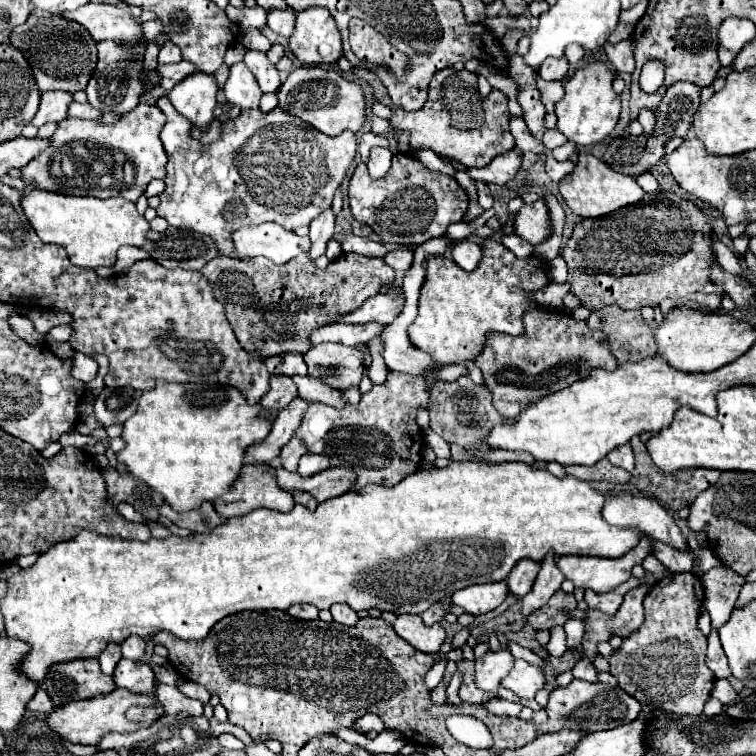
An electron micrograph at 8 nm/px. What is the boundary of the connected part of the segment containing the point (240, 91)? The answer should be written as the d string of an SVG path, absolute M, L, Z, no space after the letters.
M244 61L234 63L230 67L230 77L224 85L224 93L232 105L238 105L242 109L258 109L260 97L262 97L262 91L254 79L254 73L250 73Z

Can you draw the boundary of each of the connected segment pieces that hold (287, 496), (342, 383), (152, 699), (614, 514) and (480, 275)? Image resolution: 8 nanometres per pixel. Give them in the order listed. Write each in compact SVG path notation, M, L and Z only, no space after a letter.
M244 465L238 479L230 487L230 491L226 495L214 499L212 505L220 517L232 519L232 517L248 515L250 511L262 509L262 507L274 509L274 511L290 511L294 507L294 499L292 499L292 493L288 493L276 485L276 475L270 465Z
M322 343L304 353L308 375L322 379L328 387L344 391L360 385L364 371L364 353L358 347L340 343Z
M114 689L108 695L98 695L94 699L84 699L84 701L76 701L76 703L66 703L64 707L58 707L56 711L52 711L46 717L46 723L56 729L56 733L60 733L66 741L70 743L80 743L80 745L96 745L98 739L102 739L102 735L116 731L116 733L130 733L130 731L138 731L142 727L150 727L152 723L134 723L130 719L126 719L126 709L132 705L140 705L140 707L152 707L154 703L158 703L156 695L140 695L140 693L132 693L126 689Z
M606 495L602 509L604 519L610 525L618 527L636 527L650 535L652 539L664 541L680 551L688 549L686 539L682 537L672 515L654 499L644 495Z
M496 241L484 243L482 261L474 271L462 271L452 259L442 255L430 257L426 261L426 279L418 299L418 317L408 327L408 337L418 349L426 351L438 367L464 363L482 351L488 331L522 335L522 313L534 307L534 301L530 301L526 293L546 283L546 263L540 257L530 255L518 259Z

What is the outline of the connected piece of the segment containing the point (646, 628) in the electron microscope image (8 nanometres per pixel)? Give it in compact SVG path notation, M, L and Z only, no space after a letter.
M668 573L644 599L644 623L622 647L610 657L610 673L618 679L620 689L638 699L644 707L664 709L672 713L700 715L710 691L714 675L704 665L706 637L698 631L698 615L704 601L702 579L694 573Z

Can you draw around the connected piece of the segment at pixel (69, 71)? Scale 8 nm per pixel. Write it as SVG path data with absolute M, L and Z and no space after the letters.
M32 13L26 23L14 27L10 35L10 43L22 51L26 61L32 67L32 75L36 79L36 85L40 91L50 89L62 89L68 93L76 93L84 89L96 69L96 41L88 35L88 31L74 23L66 21L62 17L54 17L54 21L46 21Z

